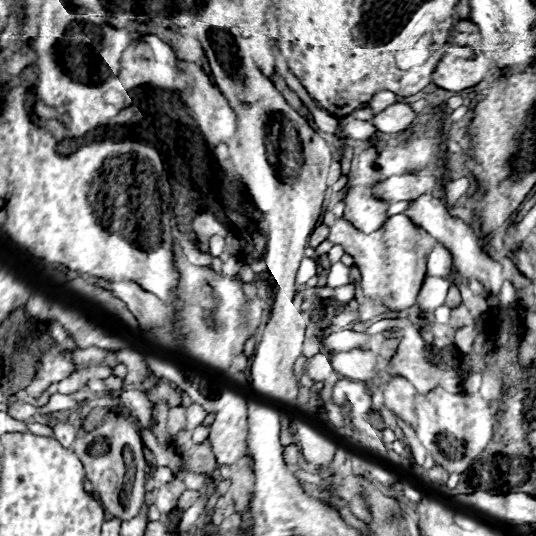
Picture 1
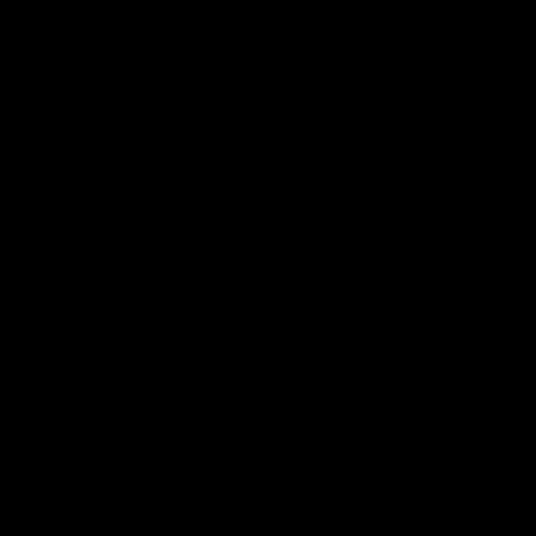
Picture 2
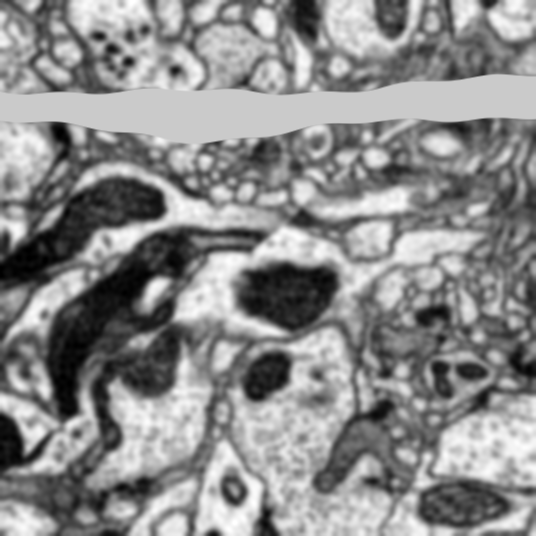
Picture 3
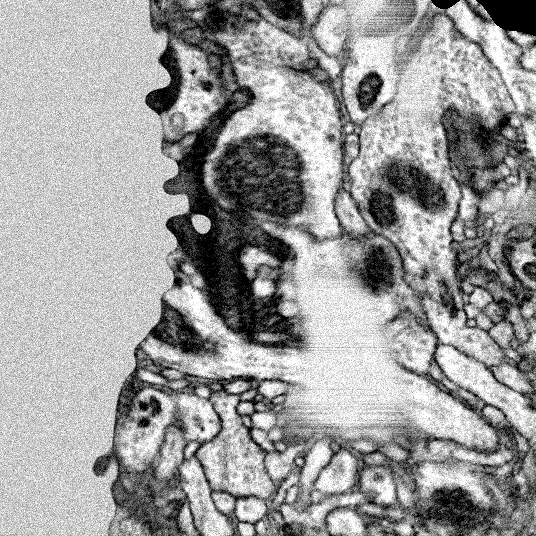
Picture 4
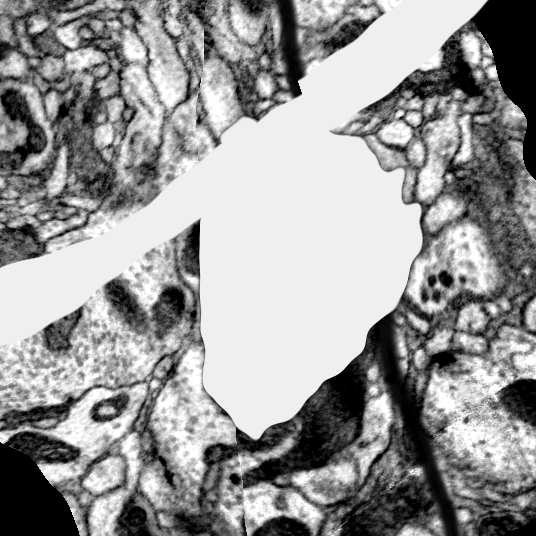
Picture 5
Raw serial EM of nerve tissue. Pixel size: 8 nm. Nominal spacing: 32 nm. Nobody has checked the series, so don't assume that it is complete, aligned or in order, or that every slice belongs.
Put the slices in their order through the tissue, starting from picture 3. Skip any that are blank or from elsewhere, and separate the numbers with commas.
3, 5, 4, 1

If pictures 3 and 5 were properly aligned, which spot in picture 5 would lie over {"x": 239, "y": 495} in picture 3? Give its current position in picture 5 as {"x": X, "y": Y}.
{"x": 97, "y": 410}

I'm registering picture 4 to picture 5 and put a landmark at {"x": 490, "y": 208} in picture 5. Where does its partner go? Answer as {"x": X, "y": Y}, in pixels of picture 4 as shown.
{"x": 135, "y": 494}

